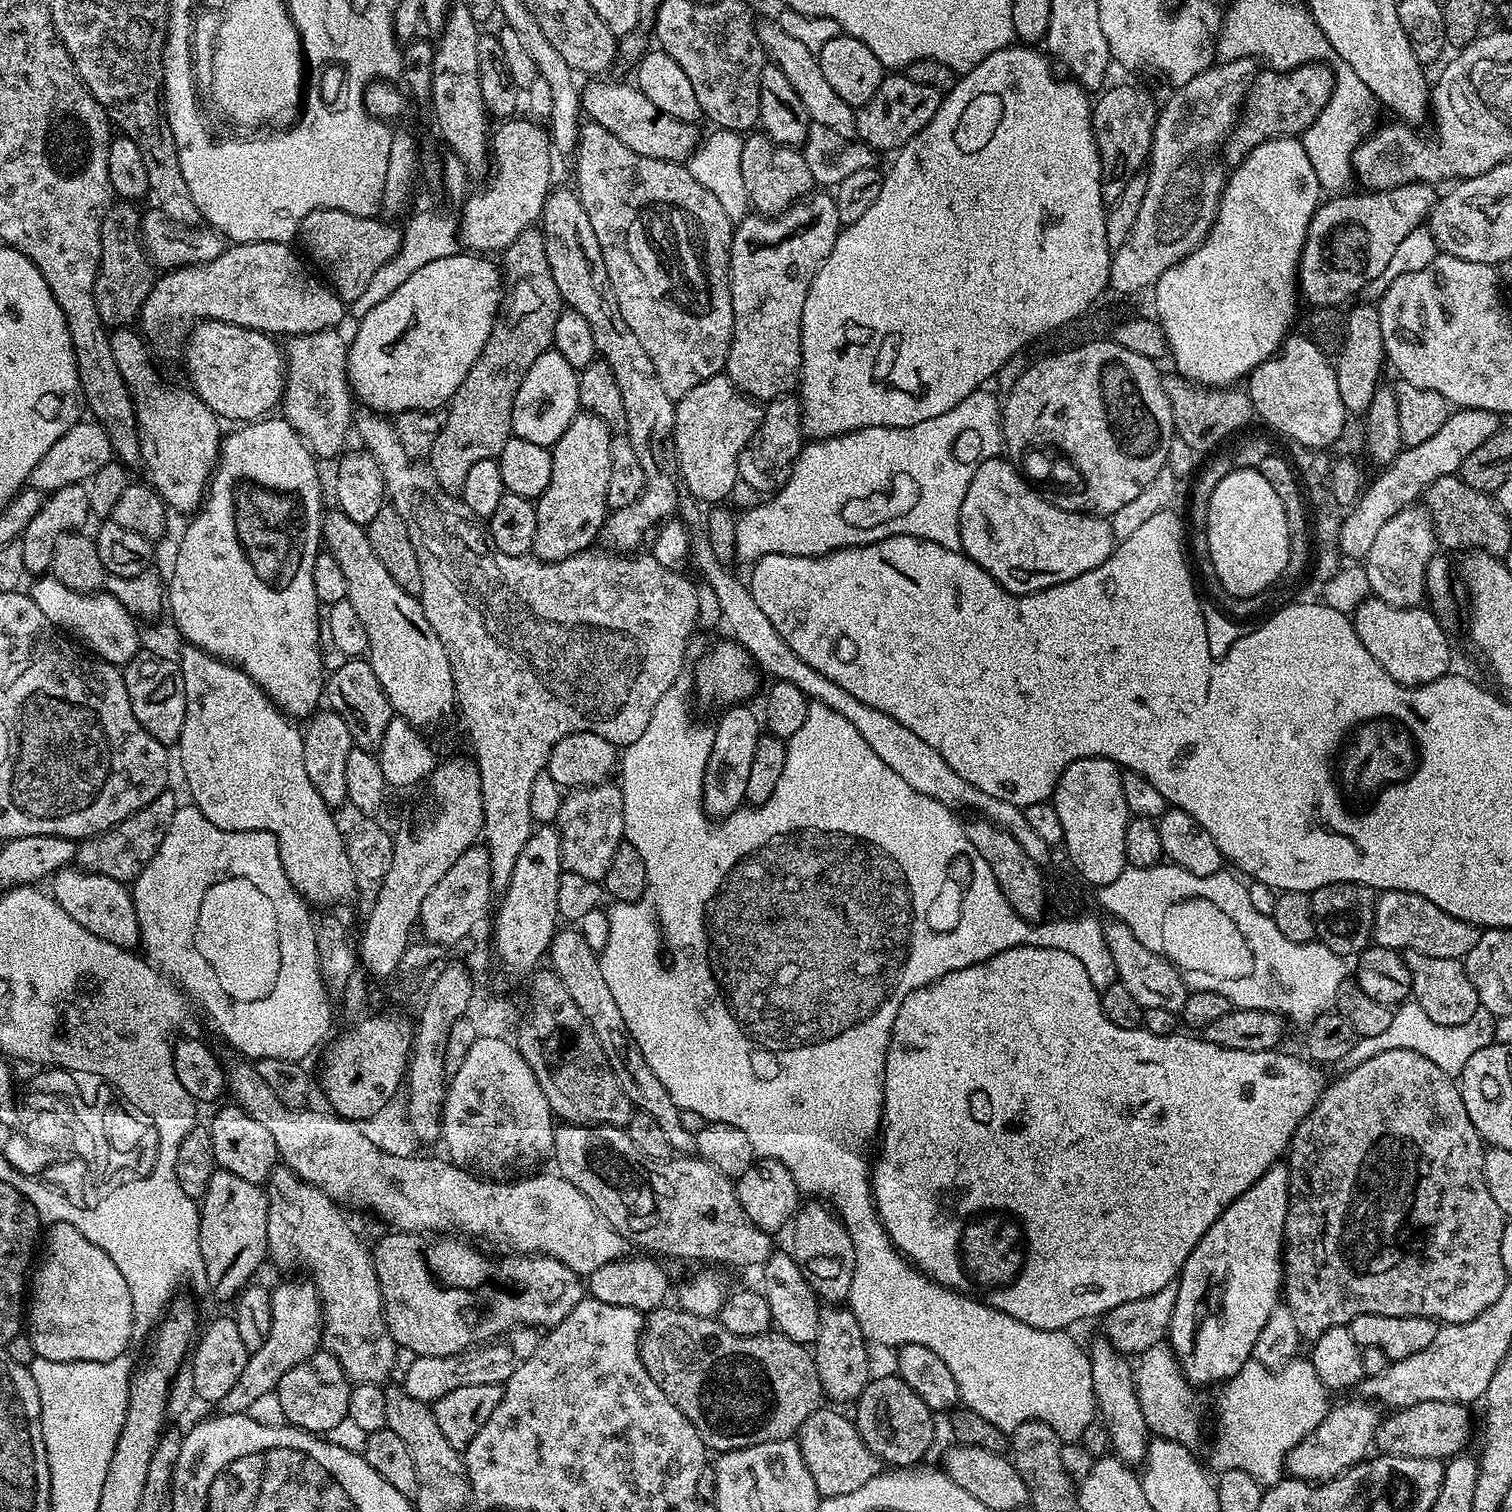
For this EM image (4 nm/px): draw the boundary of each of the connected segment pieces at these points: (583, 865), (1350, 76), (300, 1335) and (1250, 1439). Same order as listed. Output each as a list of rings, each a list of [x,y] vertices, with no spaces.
[[[605,782],[571,789],[565,795],[554,824],[560,829],[564,871],[579,874],[581,878],[603,881],[606,870],[610,870],[614,850],[625,843],[619,783]]]
[[[1342,63],[1335,65],[1335,86],[1330,102],[1318,114],[1318,118],[1302,134],[1306,158],[1310,158],[1310,166],[1314,166],[1314,174],[1318,174],[1321,189],[1328,194],[1340,194],[1348,183],[1353,183],[1352,152],[1367,139],[1373,131],[1374,106],[1376,99],[1362,78],[1355,74],[1350,66]]]
[[[288,1280],[277,1288],[271,1289],[272,1317],[270,1318],[270,1334],[266,1334],[266,1342],[262,1342],[262,1350],[251,1353],[246,1362],[246,1370],[242,1370],[238,1382],[234,1382],[226,1398],[218,1405],[219,1411],[226,1416],[239,1416],[247,1413],[261,1394],[276,1391],[278,1382],[290,1366],[298,1366],[298,1362],[306,1362],[316,1353],[322,1344],[322,1309],[320,1298],[311,1283],[300,1280]]]
[[[1308,1358],[1289,1360],[1281,1368],[1271,1370],[1256,1360],[1248,1360],[1242,1370],[1231,1376],[1220,1390],[1220,1437],[1216,1440],[1212,1460],[1220,1464],[1221,1469],[1246,1470],[1246,1474],[1250,1474],[1262,1486],[1277,1484],[1282,1479],[1286,1472],[1288,1451],[1298,1446],[1298,1442],[1302,1442],[1302,1438],[1306,1438],[1306,1434],[1312,1432],[1318,1422],[1322,1422],[1330,1407],[1329,1389],[1320,1381]]]

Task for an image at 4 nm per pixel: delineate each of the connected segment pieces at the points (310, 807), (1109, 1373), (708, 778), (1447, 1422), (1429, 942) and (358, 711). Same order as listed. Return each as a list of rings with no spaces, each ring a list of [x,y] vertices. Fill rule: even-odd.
[[[184,646],[178,655],[178,667],[184,676],[186,694],[186,722],[182,722],[178,751],[180,768],[192,795],[191,803],[218,830],[274,834],[286,878],[290,878],[294,890],[309,905],[336,904],[350,899],[356,892],[358,875],[347,856],[344,835],[335,825],[333,809],[314,790],[314,782],[306,774],[306,762],[302,758],[304,734],[292,725],[293,717],[287,716],[243,670],[200,648]]]
[[[1099,1339],[1093,1342],[1092,1348],[1087,1349],[1092,1367],[1092,1393],[1096,1399],[1096,1411],[1112,1439],[1112,1452],[1125,1464],[1143,1465],[1144,1456],[1148,1453],[1150,1433],[1136,1393],[1133,1365],[1128,1365],[1129,1357],[1117,1351],[1111,1340]]]
[[[728,706],[723,709],[720,721],[714,724],[712,749],[704,771],[704,812],[713,821],[719,822],[724,817],[734,814],[745,803],[746,781],[750,778],[750,766],[754,763],[754,750],[760,744],[762,720],[748,709],[748,706]]]
[[[1418,1402],[1409,1408],[1392,1410],[1376,1428],[1374,1448],[1386,1456],[1409,1456],[1447,1461],[1465,1451],[1472,1436],[1472,1416],[1467,1407],[1454,1402]]]
[[[1402,890],[1380,892],[1376,897],[1372,940],[1383,948],[1395,948],[1426,954],[1430,958],[1460,960],[1478,942],[1481,929],[1467,924],[1434,906],[1425,896]]]
[[[348,658],[336,669],[331,669],[326,680],[326,700],[330,703],[331,711],[337,712],[346,722],[350,730],[353,745],[369,750],[379,749],[382,736],[386,734],[386,726],[394,718],[394,713],[386,694],[382,690],[382,682],[374,674],[372,665],[364,658]]]

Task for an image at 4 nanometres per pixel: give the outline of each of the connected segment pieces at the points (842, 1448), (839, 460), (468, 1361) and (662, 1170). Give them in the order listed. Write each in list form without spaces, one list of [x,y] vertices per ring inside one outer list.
[[[822,1406],[806,1422],[802,1422],[794,1439],[802,1450],[802,1458],[806,1462],[806,1470],[810,1470],[810,1478],[814,1478],[814,1486],[818,1486],[821,1497],[838,1494],[854,1494],[870,1478],[880,1475],[882,1462],[862,1442],[860,1432],[855,1423],[848,1420],[840,1411],[832,1406]]]
[[[981,390],[970,394],[958,406],[946,410],[946,414],[938,414],[938,418],[926,418],[926,422],[918,422],[918,426],[905,428],[859,428],[857,432],[847,432],[841,436],[832,436],[829,440],[817,440],[805,443],[800,449],[800,459],[791,465],[787,473],[788,481],[780,488],[780,493],[773,500],[758,502],[753,508],[745,508],[736,516],[736,560],[755,562],[766,554],[786,554],[787,556],[824,556],[827,552],[836,552],[840,548],[860,548],[863,544],[873,544],[891,536],[917,536],[930,542],[938,542],[938,546],[960,548],[960,515],[962,514],[962,498],[966,498],[966,486],[970,486],[970,478],[974,478],[974,470],[984,460],[994,460],[1001,455],[1004,443],[1002,431],[1002,404],[999,399]]]
[[[525,1326],[479,1350],[460,1352],[457,1356],[418,1356],[414,1366],[403,1373],[402,1386],[408,1391],[410,1398],[418,1398],[424,1404],[431,1405],[438,1398],[450,1394],[450,1390],[458,1390],[458,1386],[503,1384],[510,1378],[510,1374],[514,1374],[514,1370],[518,1370],[518,1366],[522,1366],[522,1362],[526,1362],[526,1358],[530,1358],[530,1354],[534,1354],[541,1339],[541,1333],[535,1327]]]
[[[567,1122],[561,1123],[557,1127],[552,1156],[554,1161],[556,1160],[555,1171],[564,1176],[566,1182],[578,1186],[578,1190],[582,1190],[582,1194],[586,1194],[586,1198],[590,1198],[590,1202],[594,1202],[596,1209],[606,1217],[615,1232],[621,1232],[624,1239],[633,1245],[641,1244],[642,1247],[649,1248],[652,1252],[657,1252],[657,1254],[652,1253],[657,1257],[674,1256],[678,1260],[705,1260],[708,1264],[725,1264],[728,1268],[759,1269],[768,1261],[770,1254],[774,1250],[773,1237],[758,1226],[754,1226],[754,1222],[750,1222],[746,1210],[742,1210],[742,1202],[738,1202],[733,1177],[722,1174],[722,1170],[714,1170],[714,1166],[710,1166],[710,1162],[699,1158],[651,1160],[646,1158],[646,1154],[642,1154],[642,1150],[638,1150],[638,1146],[634,1146],[634,1138],[630,1138],[630,1134],[624,1128],[616,1128],[612,1124],[570,1124]]]

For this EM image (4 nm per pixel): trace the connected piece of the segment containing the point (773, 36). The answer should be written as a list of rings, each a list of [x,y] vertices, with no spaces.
[[[761,23],[757,27],[756,33],[764,48],[765,57],[771,63],[779,66],[782,74],[786,74],[786,78],[790,78],[790,86],[794,86],[798,98],[802,98],[802,106],[806,106],[812,122],[830,126],[830,130],[834,130],[834,134],[842,134],[842,138],[857,139],[855,111],[851,104],[842,102],[842,98],[838,98],[838,94],[834,94],[830,82],[826,82],[826,77],[822,74],[819,55],[806,50],[806,46],[802,46],[802,42],[790,38],[790,34],[786,34],[786,30],[782,30],[779,23]]]

